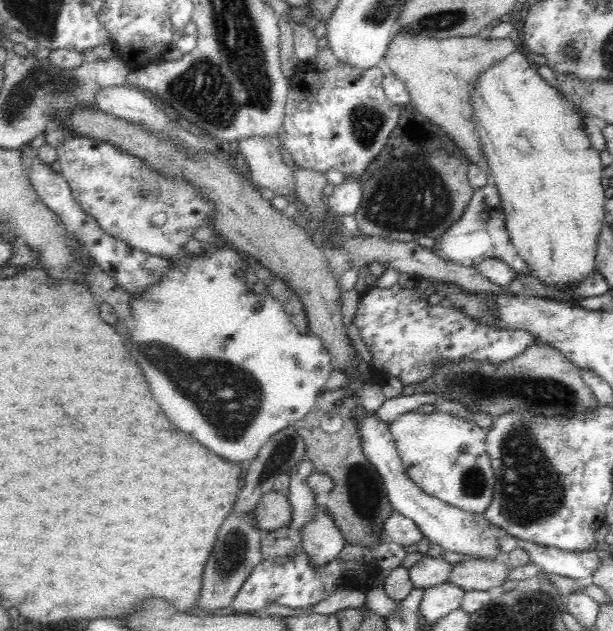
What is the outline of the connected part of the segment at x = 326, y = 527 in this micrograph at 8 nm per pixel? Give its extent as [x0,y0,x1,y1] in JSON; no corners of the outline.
[301,507,345,569]

